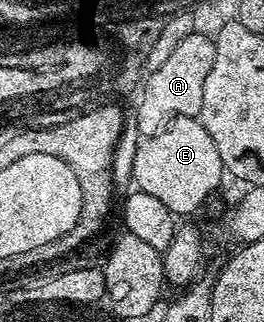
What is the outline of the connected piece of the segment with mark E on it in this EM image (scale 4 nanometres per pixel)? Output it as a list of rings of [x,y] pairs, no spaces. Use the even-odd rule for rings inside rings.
[[[179,116],[162,132],[140,139],[139,149],[131,160],[135,175],[134,187],[145,194],[153,194],[176,217],[182,218],[195,212],[215,191],[225,177],[221,154],[213,146],[213,138],[196,117]]]

